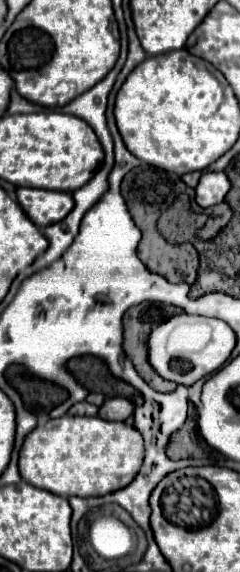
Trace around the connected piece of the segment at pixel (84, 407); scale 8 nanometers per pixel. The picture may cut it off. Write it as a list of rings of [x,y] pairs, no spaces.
[[[80,401],[80,403],[74,403],[68,413],[70,415],[98,415],[98,407],[88,401]]]

